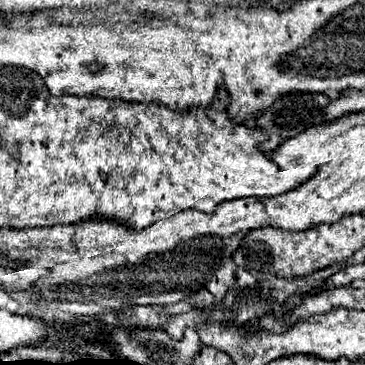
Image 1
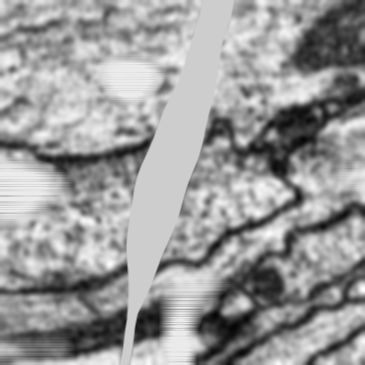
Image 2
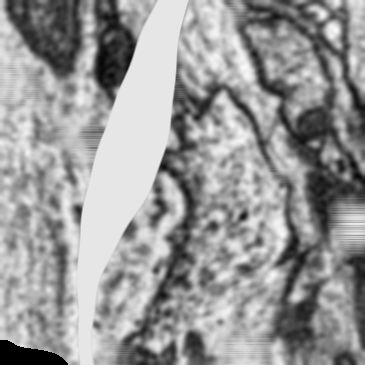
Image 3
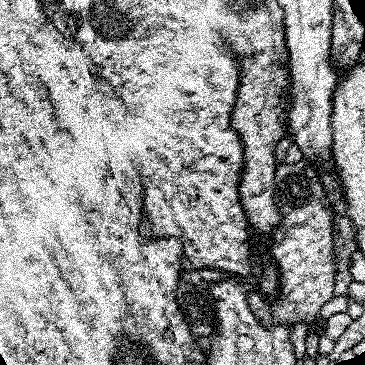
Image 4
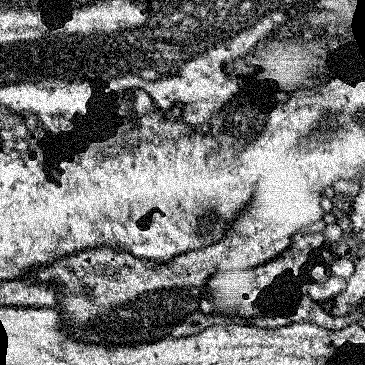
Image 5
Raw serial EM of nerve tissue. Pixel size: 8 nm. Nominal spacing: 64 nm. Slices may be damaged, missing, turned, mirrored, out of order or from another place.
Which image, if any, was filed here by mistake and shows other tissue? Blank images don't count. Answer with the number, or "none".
none

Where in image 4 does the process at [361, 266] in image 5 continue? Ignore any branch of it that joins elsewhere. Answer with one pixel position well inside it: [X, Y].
[357, 330]

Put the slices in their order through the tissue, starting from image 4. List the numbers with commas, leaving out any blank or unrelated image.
4, 2, 3, 1, 5

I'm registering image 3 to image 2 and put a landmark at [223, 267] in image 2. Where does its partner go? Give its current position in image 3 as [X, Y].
[295, 160]

